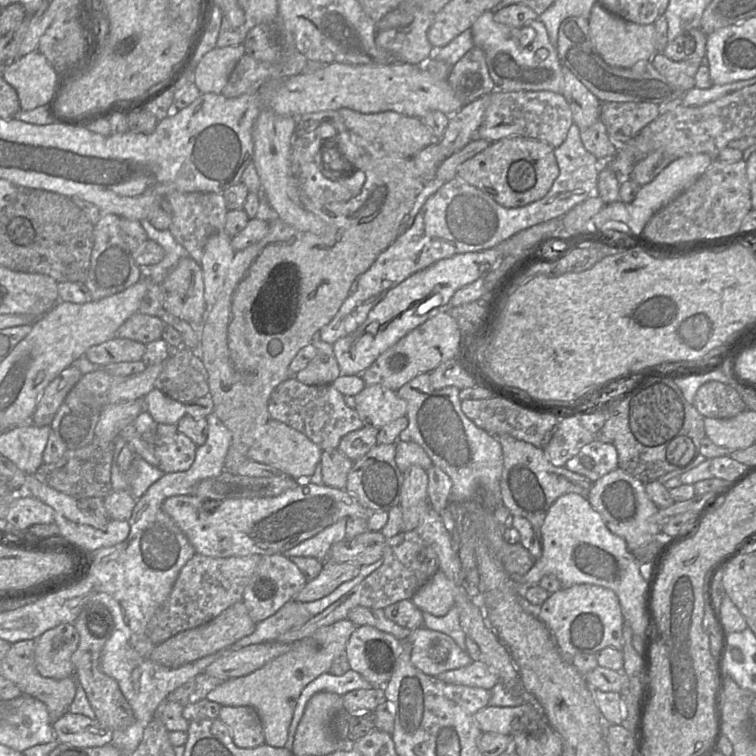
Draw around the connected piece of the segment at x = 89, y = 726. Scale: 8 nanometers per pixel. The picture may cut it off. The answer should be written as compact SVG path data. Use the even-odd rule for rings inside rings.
M67 711L53 722L58 743L78 747L100 747L111 743L113 730L101 725L97 719Z

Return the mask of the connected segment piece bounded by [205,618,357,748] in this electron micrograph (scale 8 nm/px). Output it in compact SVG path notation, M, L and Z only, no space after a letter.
M343 619L323 626L309 637L292 643L292 648L274 658L252 673L230 679L211 690L205 699L221 706L250 706L258 713L265 738L265 744L282 748L288 739L297 700L303 688L323 673L327 673L333 661L345 654L347 642L356 629L350 620Z

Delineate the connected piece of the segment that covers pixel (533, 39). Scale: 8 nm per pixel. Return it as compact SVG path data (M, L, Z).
M488 10L475 20L470 29L474 46L485 53L488 71L496 90L551 91L562 94L562 64L545 25L538 17L521 28L515 28L496 22L494 12Z

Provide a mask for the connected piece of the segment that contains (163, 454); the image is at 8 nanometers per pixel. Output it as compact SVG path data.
M180 432L172 436L157 436L154 446L157 467L164 473L186 471L194 462L196 448L195 443Z

